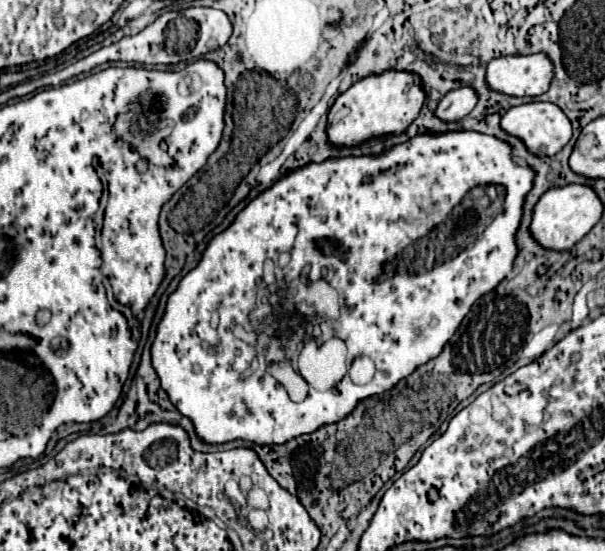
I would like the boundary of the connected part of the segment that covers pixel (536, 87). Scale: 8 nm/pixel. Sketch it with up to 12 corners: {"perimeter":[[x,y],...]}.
{"perimeter":[[547,55],[497,57],[487,65],[491,91],[537,97],[549,89]]}

